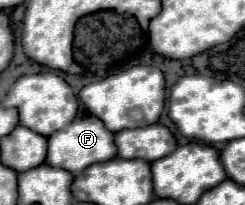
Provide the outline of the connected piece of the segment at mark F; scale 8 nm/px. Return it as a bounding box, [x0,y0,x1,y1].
[47,115,117,173]

